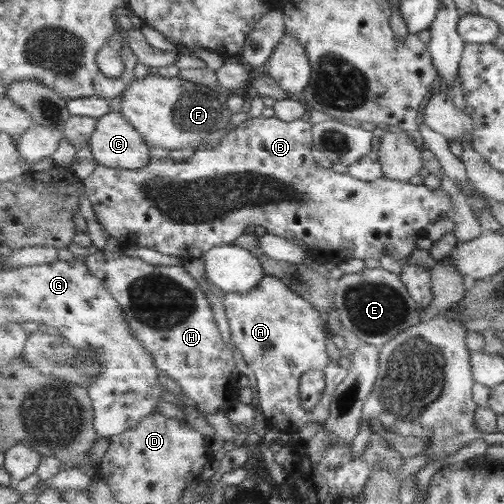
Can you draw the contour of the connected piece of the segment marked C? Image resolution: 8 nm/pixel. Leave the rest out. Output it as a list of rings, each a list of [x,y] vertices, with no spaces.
[[[119,112],[99,118],[90,145],[94,159],[101,166],[138,170],[153,161],[149,156],[153,147],[130,120]]]

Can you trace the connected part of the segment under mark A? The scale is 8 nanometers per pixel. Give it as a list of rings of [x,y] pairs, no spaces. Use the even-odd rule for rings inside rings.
[[[269,274],[247,294],[225,291],[222,303],[230,322],[232,342],[257,380],[259,403],[268,428],[290,435],[313,422],[323,426],[331,416],[331,400],[337,388],[348,378],[350,369],[331,366],[335,362],[327,354],[327,323],[321,318],[321,311],[289,288],[285,281]],[[313,369],[325,373],[327,389],[319,404],[309,412],[301,401],[300,381],[307,371]]]

